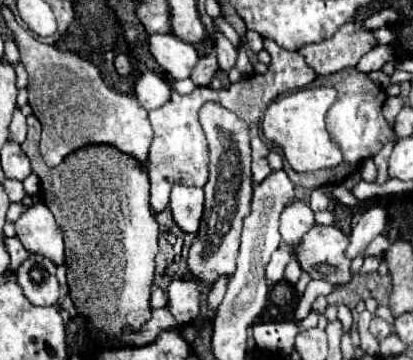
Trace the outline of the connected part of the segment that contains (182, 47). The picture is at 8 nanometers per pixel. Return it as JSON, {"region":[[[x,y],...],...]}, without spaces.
{"region":[[[152,33],[148,35],[148,45],[150,45],[150,53],[156,59],[156,63],[172,79],[190,77],[190,71],[198,61],[198,53],[190,43],[178,39],[172,33],[170,35]]]}

